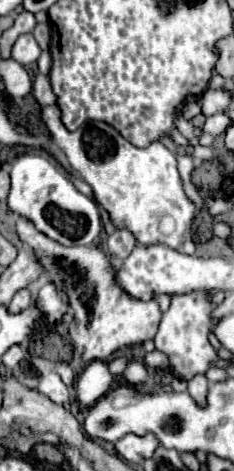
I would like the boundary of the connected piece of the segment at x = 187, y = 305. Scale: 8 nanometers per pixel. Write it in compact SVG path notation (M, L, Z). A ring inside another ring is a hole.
M190 292L186 296L172 296L168 312L160 320L158 334L154 338L156 350L162 350L170 358L170 368L174 376L190 380L196 374L204 374L210 368L210 362L216 360L216 350L208 342L210 334L210 312L216 304L208 302L200 292Z

